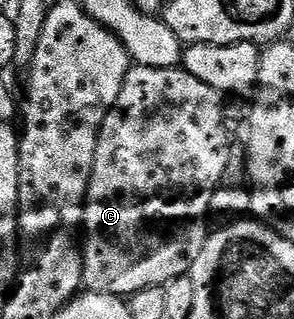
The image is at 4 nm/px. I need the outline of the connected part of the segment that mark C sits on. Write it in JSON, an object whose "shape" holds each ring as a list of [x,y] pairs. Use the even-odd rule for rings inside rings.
{"shape":[[[130,65],[123,80],[123,88],[119,88],[119,96],[99,128],[99,138],[95,144],[95,164],[91,168],[91,180],[85,197],[85,211],[81,221],[83,227],[83,241],[80,243],[83,264],[81,284],[88,293],[128,296],[143,288],[165,287],[171,280],[186,277],[193,269],[193,262],[199,256],[199,252],[203,252],[203,244],[211,233],[211,225],[209,226],[208,222],[211,218],[209,212],[211,196],[215,196],[215,192],[221,186],[223,172],[227,172],[231,139],[229,130],[225,127],[225,106],[221,101],[223,101],[221,91],[211,88],[211,84],[203,84],[203,80],[191,76],[183,68]]]}

